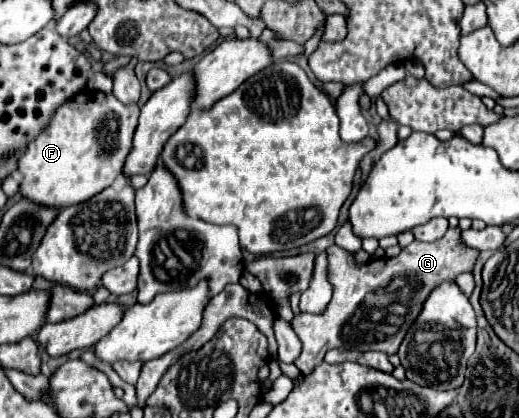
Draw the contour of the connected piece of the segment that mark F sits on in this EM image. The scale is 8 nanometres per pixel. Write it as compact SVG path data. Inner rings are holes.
M83 90L71 100L67 100L63 106L59 106L55 116L51 118L51 124L27 146L25 156L19 158L19 170L23 174L21 194L39 204L63 208L63 206L73 206L83 200L89 200L103 188L111 186L115 176L121 174L123 160L131 148L133 132L137 128L137 118L139 118L139 112L133 114L135 108L137 108L135 104L125 106L123 102L119 102L113 96L113 92L105 94L105 92L91 92L91 90Z

